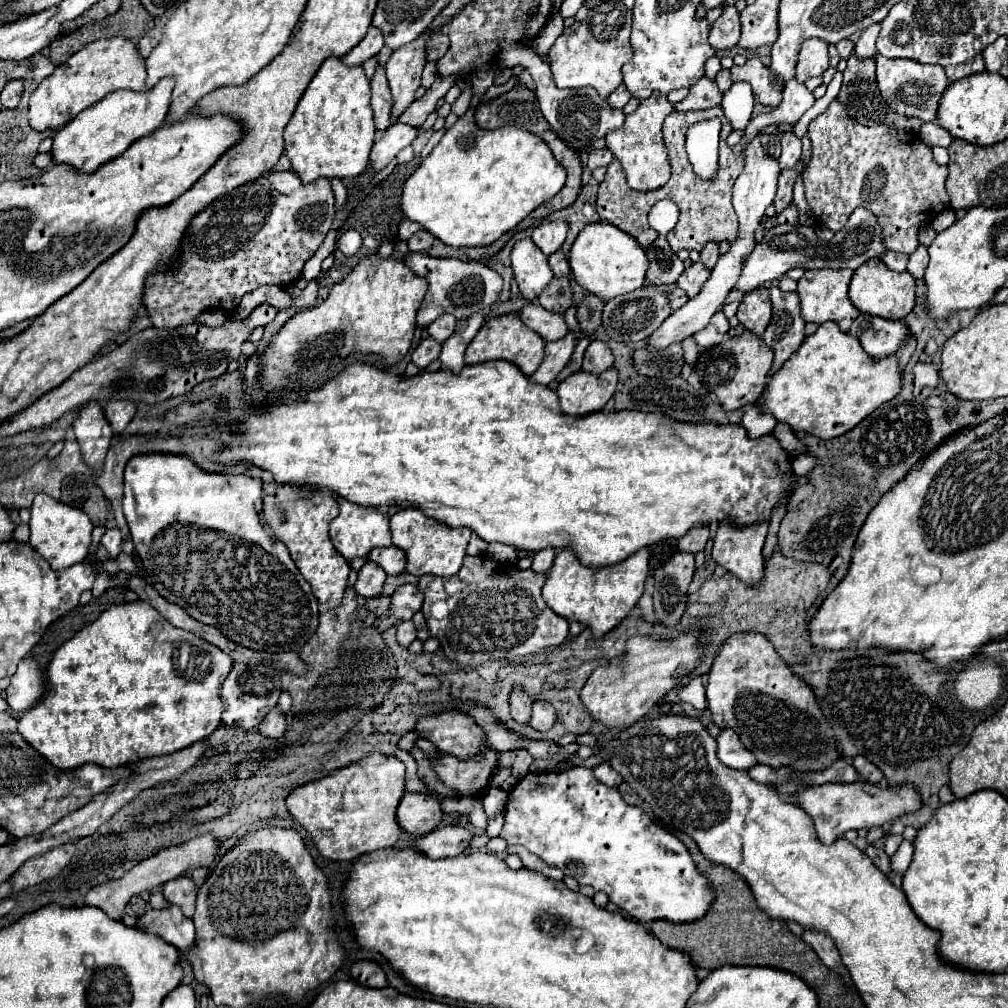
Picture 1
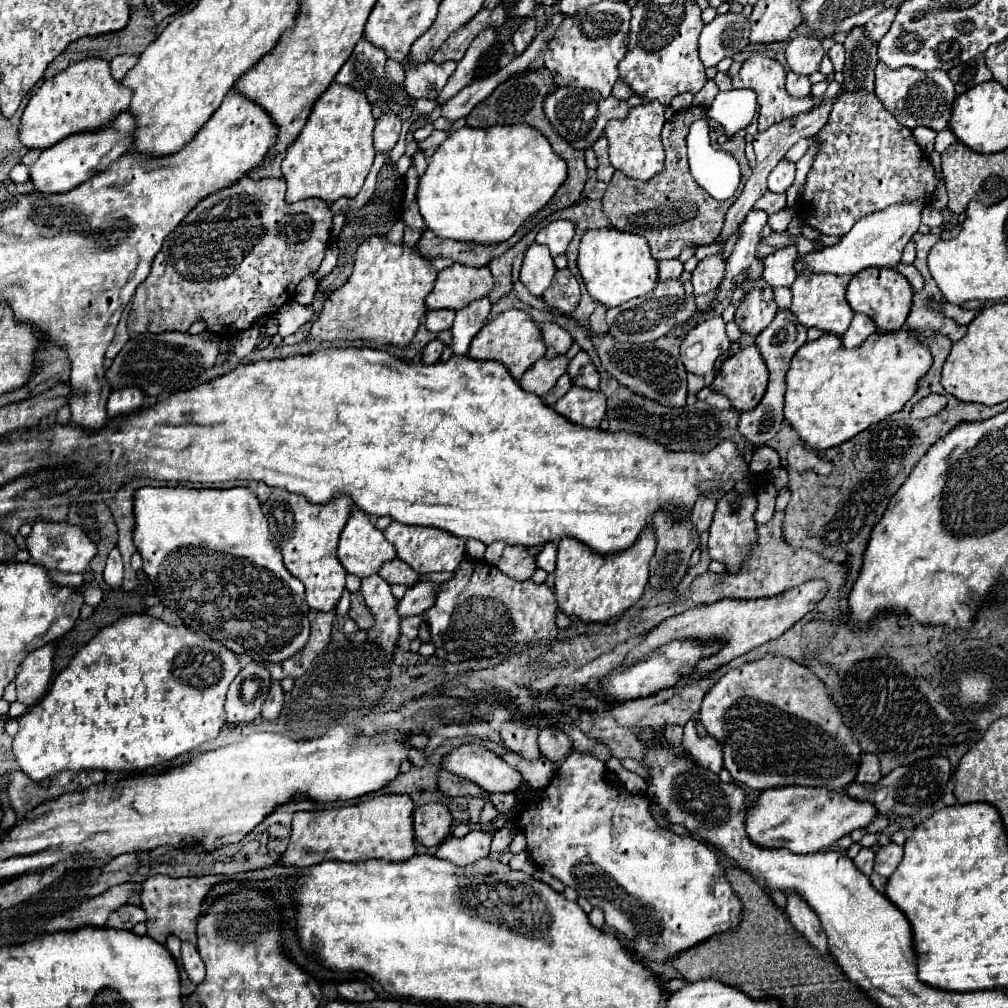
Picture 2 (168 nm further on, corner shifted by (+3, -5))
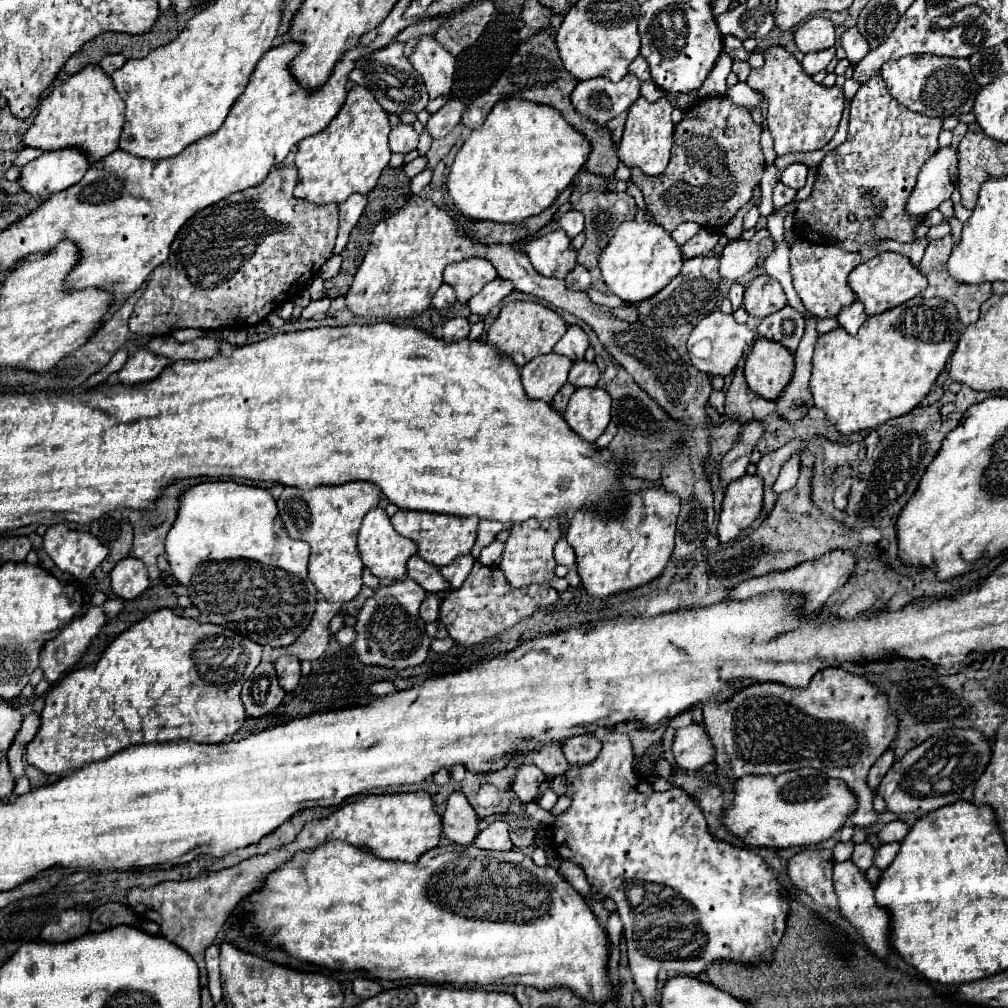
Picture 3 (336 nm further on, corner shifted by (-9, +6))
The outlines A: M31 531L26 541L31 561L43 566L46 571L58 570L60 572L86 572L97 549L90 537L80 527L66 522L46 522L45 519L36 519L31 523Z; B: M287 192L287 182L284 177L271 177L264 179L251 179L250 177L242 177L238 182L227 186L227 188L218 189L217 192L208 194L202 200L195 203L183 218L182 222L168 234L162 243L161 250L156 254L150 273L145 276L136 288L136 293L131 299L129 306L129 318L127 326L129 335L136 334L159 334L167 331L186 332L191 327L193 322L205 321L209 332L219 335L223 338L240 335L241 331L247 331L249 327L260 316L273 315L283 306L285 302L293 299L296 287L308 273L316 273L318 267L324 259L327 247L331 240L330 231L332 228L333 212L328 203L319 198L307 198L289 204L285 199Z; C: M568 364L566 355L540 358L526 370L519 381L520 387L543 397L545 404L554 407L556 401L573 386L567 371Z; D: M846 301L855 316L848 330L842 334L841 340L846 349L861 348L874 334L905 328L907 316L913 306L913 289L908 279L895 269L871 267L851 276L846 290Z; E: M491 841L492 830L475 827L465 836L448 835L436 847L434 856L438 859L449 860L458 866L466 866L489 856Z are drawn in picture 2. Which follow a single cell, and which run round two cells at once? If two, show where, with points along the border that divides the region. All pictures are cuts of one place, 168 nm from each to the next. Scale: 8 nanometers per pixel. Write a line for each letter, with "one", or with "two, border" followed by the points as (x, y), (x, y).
A: one
B: one
C: two, border (567, 371), (555, 384), (543, 397)
D: two, border (855, 313), (864, 313), (880, 331)
E: one

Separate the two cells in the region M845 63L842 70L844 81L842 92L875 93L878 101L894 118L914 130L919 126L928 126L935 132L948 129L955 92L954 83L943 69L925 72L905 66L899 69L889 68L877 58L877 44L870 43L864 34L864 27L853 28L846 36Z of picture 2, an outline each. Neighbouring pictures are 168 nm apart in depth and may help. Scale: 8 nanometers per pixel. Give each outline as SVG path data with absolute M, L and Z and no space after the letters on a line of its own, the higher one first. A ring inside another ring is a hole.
M864 27L853 28L846 36L843 44L845 48L845 63L842 70L844 81L841 84L842 92L875 93L875 69L878 64L877 44L870 43L864 34Z
M878 61L875 69L875 95L885 110L894 118L914 130L919 126L928 126L935 132L948 129L955 92L954 83L943 69L925 72L905 66L899 69L889 68Z

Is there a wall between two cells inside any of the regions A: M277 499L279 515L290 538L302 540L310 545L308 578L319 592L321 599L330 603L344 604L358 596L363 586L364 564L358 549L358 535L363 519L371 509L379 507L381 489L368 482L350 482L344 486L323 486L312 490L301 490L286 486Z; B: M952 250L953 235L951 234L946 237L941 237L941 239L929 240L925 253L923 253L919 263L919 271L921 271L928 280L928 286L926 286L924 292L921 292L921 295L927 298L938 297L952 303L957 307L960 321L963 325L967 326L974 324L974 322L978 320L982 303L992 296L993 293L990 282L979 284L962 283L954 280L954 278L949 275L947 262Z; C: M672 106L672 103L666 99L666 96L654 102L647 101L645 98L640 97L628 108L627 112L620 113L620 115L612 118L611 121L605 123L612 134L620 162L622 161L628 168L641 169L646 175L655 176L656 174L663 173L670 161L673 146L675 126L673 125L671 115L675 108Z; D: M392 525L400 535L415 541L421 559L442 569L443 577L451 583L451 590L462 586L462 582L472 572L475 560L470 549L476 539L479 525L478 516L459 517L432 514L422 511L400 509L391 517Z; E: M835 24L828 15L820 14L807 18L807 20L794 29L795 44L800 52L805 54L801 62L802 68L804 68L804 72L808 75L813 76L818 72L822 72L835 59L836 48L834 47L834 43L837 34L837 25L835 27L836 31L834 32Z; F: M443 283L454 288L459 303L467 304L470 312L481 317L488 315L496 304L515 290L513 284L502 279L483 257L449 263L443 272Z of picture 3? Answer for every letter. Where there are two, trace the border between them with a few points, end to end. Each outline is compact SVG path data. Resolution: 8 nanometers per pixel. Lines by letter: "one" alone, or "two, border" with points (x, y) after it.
A: one
B: one
C: two, border (627, 112), (623, 131), (616, 147)
D: two, border (469, 553), (460, 554), (442, 569)
E: two, border (833, 46), (810, 51), (805, 54)
F: two, border (499, 276), (487, 282), (467, 303)

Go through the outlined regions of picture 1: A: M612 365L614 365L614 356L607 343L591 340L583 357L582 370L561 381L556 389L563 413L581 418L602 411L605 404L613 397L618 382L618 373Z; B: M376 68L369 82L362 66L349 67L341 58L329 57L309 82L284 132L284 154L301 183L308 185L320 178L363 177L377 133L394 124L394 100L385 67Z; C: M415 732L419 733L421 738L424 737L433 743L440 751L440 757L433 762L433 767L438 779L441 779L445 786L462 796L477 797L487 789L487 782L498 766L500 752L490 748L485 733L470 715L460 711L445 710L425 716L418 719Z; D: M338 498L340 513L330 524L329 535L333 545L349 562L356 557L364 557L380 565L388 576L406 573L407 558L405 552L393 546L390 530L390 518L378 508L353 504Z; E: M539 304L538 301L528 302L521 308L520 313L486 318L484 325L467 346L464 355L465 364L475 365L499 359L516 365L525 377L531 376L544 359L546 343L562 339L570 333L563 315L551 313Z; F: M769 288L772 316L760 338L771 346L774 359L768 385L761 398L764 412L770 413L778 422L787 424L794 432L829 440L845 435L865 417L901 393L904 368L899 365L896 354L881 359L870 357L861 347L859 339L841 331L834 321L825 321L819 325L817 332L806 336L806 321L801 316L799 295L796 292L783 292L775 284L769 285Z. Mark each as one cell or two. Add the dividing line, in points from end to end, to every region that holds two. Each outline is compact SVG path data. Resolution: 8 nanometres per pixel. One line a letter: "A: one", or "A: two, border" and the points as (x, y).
A: two, border (611, 368), (607, 368), (600, 373), (581, 370)
B: two, border (370, 82), (370, 105), (373, 114), (373, 124), (378, 132)
C: two, border (489, 748), (476, 757), (468, 759), (459, 759), (447, 753), (440, 754)
D: two, border (392, 546), (377, 546), (368, 554), (367, 558)
E: two, border (518, 313), (518, 316), (546, 342)
F: two, border (805, 335), (798, 347), (768, 378)

